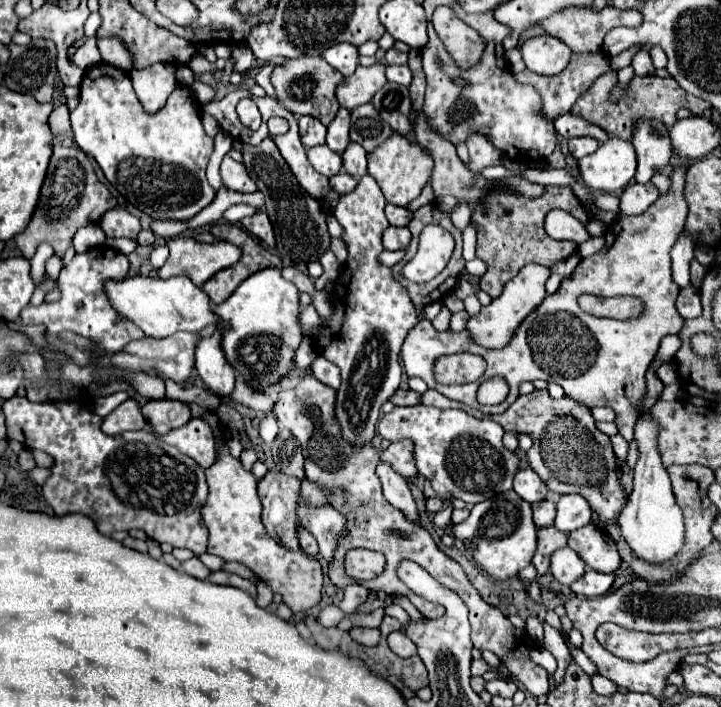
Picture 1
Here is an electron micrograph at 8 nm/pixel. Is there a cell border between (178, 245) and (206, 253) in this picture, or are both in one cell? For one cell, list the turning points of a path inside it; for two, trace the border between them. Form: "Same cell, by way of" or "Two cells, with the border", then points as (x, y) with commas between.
Same cell, by way of (192, 251)

